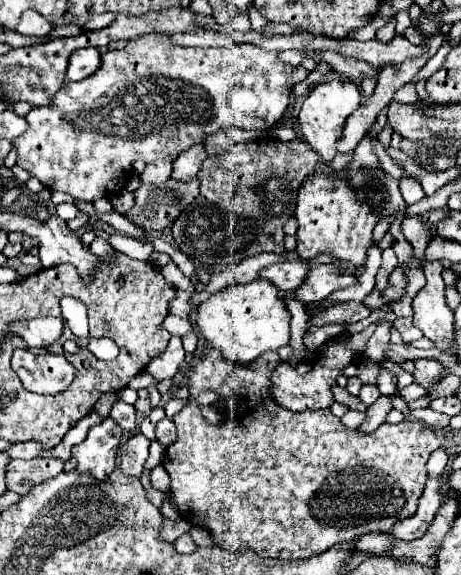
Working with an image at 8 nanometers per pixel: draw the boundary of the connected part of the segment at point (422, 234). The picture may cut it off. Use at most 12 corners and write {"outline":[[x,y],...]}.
{"outline":[[419,214],[401,224],[405,240],[413,246],[411,266],[425,260],[429,228]]}

